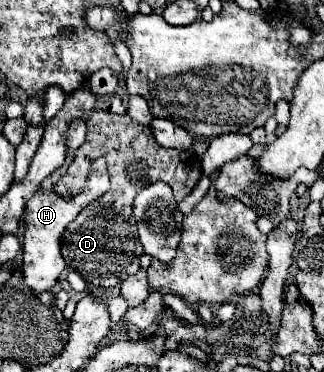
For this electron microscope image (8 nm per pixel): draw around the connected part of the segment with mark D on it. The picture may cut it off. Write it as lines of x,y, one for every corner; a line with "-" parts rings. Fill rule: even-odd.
95,111
87,119
87,139
99,143
109,167
110,188
105,197
83,207
79,215
67,225
61,239
61,255
69,269
77,271
91,287
113,287
139,271
139,257
143,255
137,239
135,219
131,215
135,195
149,183
163,181
173,189
177,201
185,199
201,179
201,163
193,151
165,149
157,145
147,125
133,121
127,113
113,115

